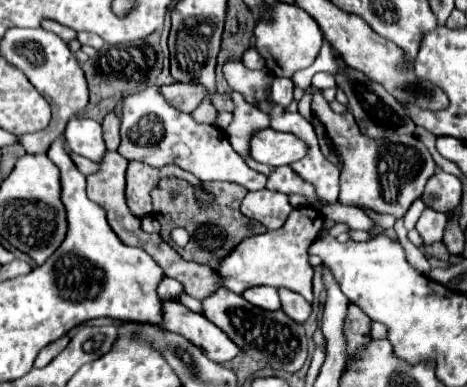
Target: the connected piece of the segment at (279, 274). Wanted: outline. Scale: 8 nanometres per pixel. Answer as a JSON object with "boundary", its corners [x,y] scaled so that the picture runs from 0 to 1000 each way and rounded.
{"boundary":[[[655,530],[655,535],[630,540],[604,592],[522,618],[501,643],[501,654],[471,680],[467,705],[480,716],[480,742],[488,742],[501,757],[522,757],[522,747],[535,747],[548,736],[617,742],[621,752],[634,752],[660,778],[668,778],[672,695],[660,674],[664,664],[660,643],[681,618],[681,602],[690,587],[694,587],[694,556],[681,540]]]}

